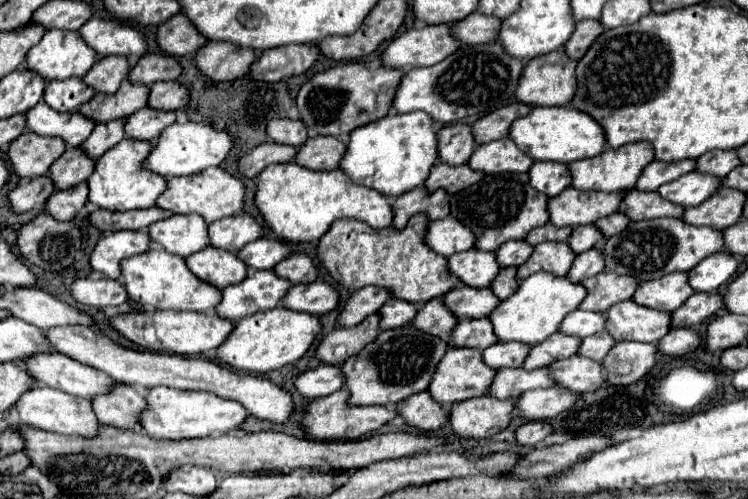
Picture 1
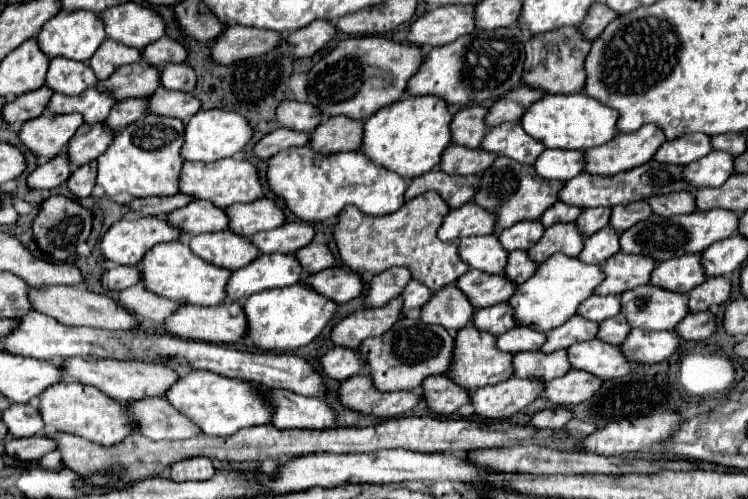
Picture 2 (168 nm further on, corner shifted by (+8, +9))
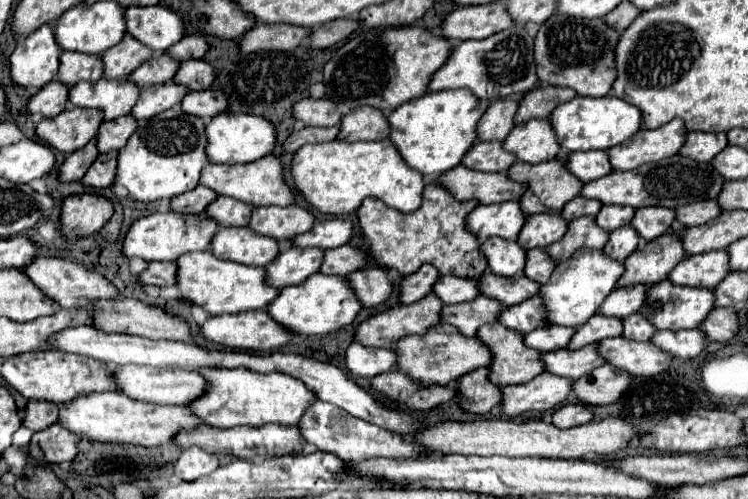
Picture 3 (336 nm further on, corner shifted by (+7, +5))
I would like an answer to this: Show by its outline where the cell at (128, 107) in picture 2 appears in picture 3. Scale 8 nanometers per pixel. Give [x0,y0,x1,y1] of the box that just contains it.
[133,81,187,121]

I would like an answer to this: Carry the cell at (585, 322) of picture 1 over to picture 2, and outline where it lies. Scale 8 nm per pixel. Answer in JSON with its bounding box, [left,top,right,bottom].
[578,295,622,323]

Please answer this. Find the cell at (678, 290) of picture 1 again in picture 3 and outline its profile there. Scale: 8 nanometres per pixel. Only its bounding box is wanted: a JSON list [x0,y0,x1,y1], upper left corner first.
[667,251,729,289]

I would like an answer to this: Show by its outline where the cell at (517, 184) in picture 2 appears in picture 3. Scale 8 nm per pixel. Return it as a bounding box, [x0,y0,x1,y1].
[507,159,583,215]

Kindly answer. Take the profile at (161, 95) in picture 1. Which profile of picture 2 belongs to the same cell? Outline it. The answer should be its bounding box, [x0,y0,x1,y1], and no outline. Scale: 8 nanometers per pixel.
[160,63,196,91]

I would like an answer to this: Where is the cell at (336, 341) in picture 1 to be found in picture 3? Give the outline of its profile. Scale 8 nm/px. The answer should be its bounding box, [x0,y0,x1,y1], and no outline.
[355,295,443,347]

